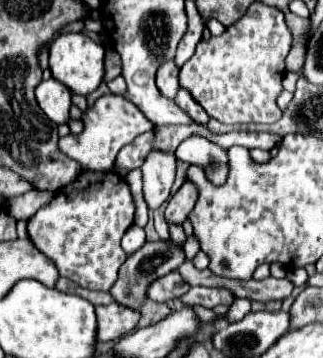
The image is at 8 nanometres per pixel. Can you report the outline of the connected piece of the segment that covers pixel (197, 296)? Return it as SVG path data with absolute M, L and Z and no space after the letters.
M198 286L198 288L190 288L180 300L186 306L200 304L200 306L206 306L206 308L214 308L218 304L230 306L234 302L234 294L228 288L206 288L206 286Z

